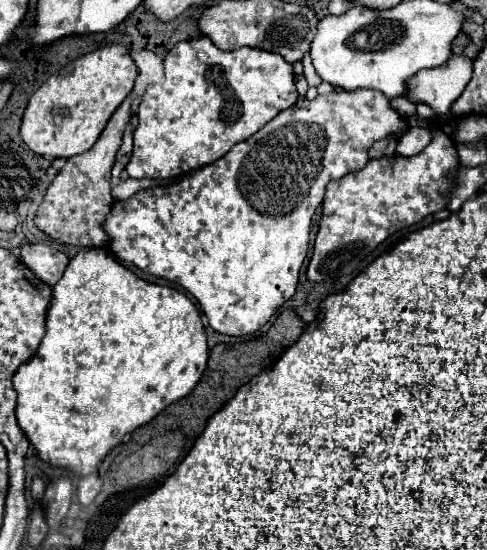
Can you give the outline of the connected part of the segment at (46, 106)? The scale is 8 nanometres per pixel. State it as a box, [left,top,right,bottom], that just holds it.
[20,45,138,157]

